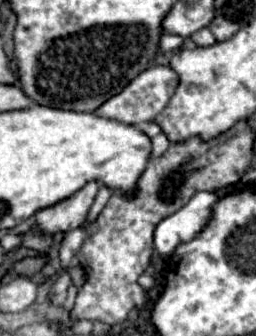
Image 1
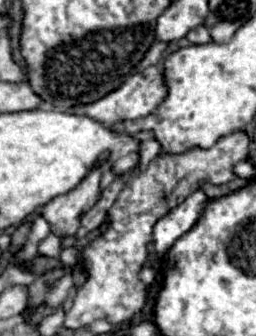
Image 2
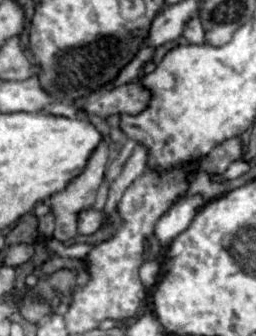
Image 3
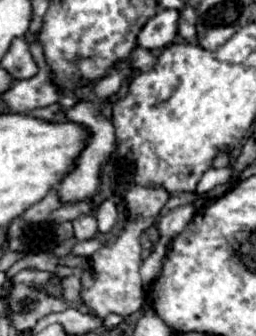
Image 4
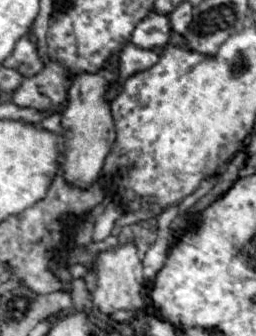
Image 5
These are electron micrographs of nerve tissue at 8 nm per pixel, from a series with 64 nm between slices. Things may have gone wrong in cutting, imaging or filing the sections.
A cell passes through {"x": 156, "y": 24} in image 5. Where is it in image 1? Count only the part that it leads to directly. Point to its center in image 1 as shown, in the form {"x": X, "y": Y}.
{"x": 194, "y": 10}

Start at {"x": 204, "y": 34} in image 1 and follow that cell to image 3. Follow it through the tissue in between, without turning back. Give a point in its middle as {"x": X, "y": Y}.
{"x": 193, "y": 31}

